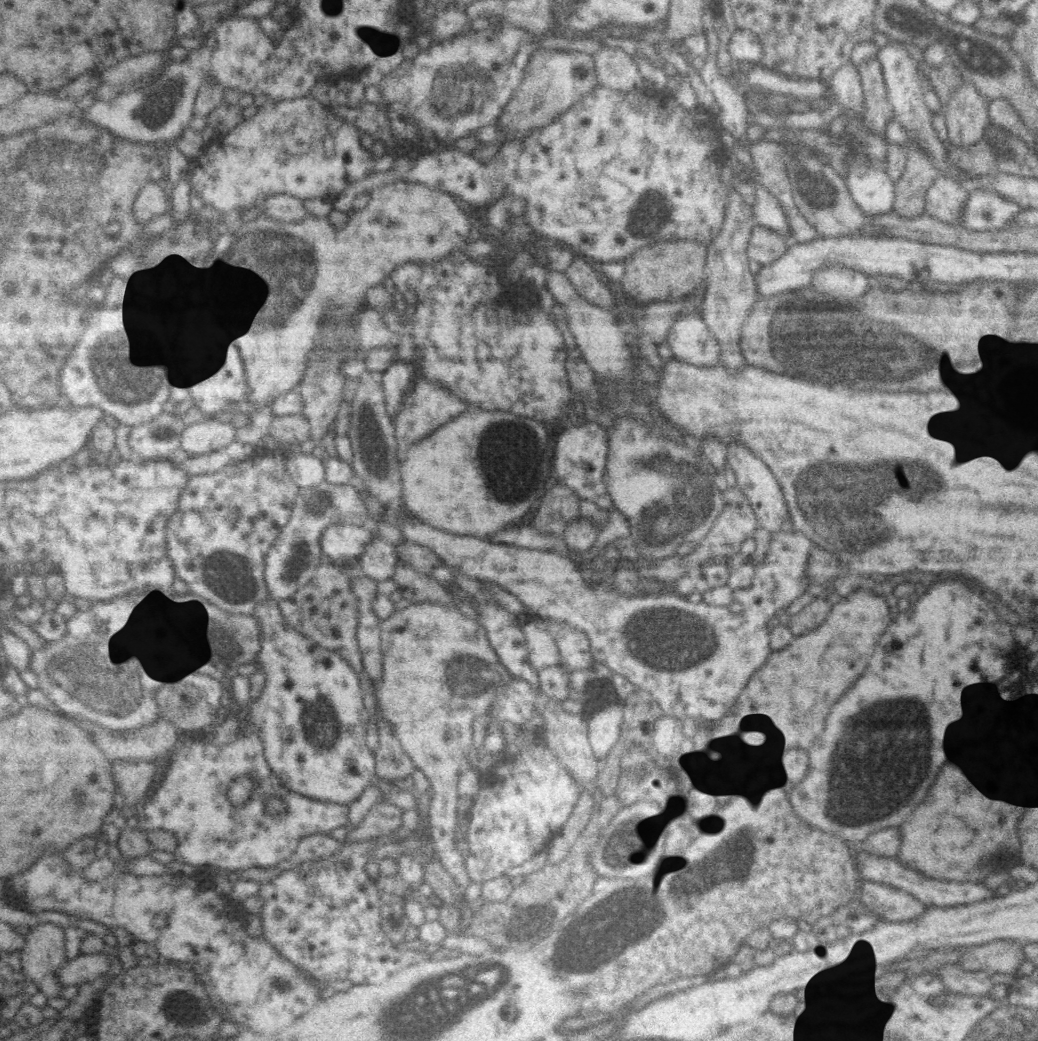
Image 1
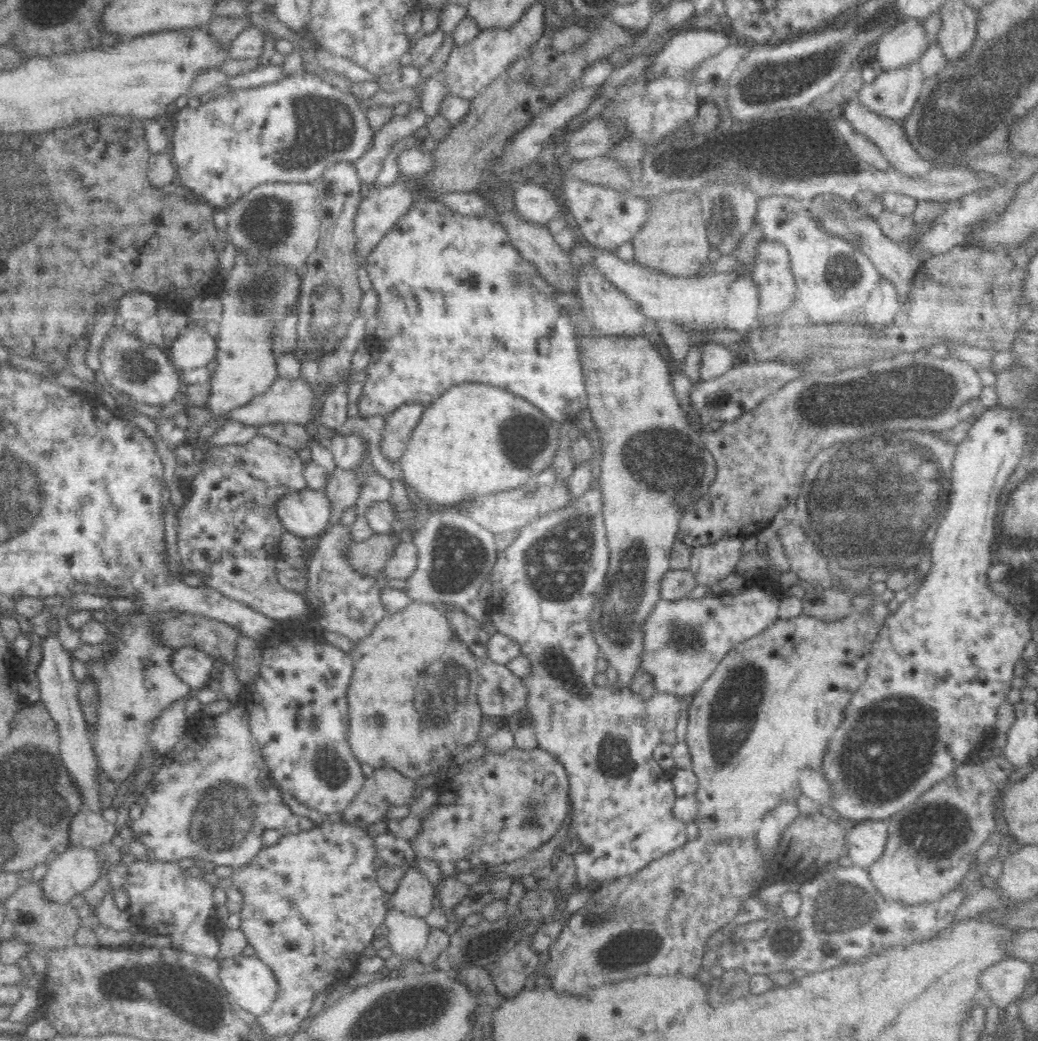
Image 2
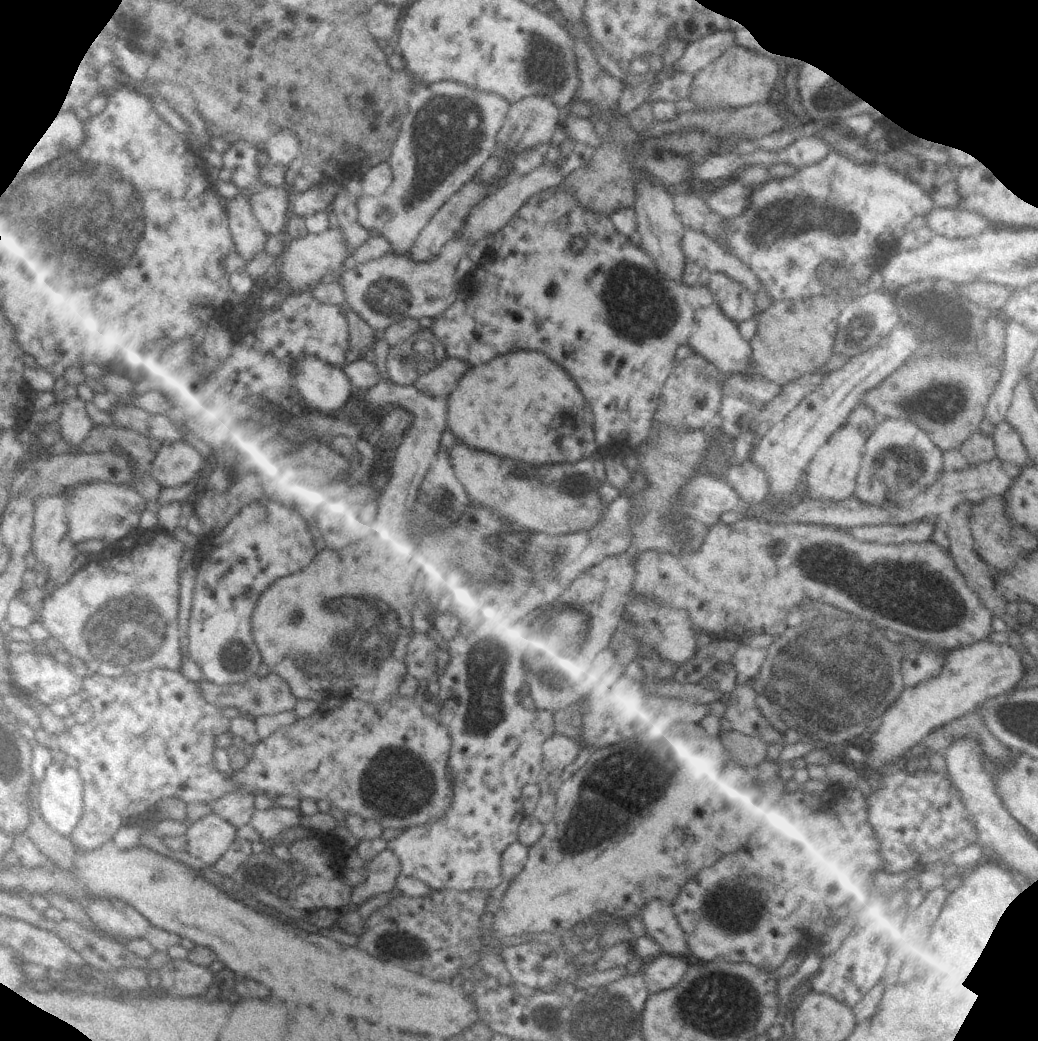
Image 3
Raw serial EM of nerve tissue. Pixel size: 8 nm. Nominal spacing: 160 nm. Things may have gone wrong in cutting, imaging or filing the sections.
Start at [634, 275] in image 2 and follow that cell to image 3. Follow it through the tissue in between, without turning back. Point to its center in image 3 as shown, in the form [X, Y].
[609, 319]

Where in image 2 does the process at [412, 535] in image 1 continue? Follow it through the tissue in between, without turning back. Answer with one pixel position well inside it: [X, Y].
[684, 640]

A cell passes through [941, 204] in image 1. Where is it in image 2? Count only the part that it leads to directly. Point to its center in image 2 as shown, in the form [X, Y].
[860, 144]

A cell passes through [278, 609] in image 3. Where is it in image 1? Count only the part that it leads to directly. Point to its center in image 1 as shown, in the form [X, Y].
[439, 671]

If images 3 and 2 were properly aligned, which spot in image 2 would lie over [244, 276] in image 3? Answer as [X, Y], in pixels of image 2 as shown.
[168, 448]

